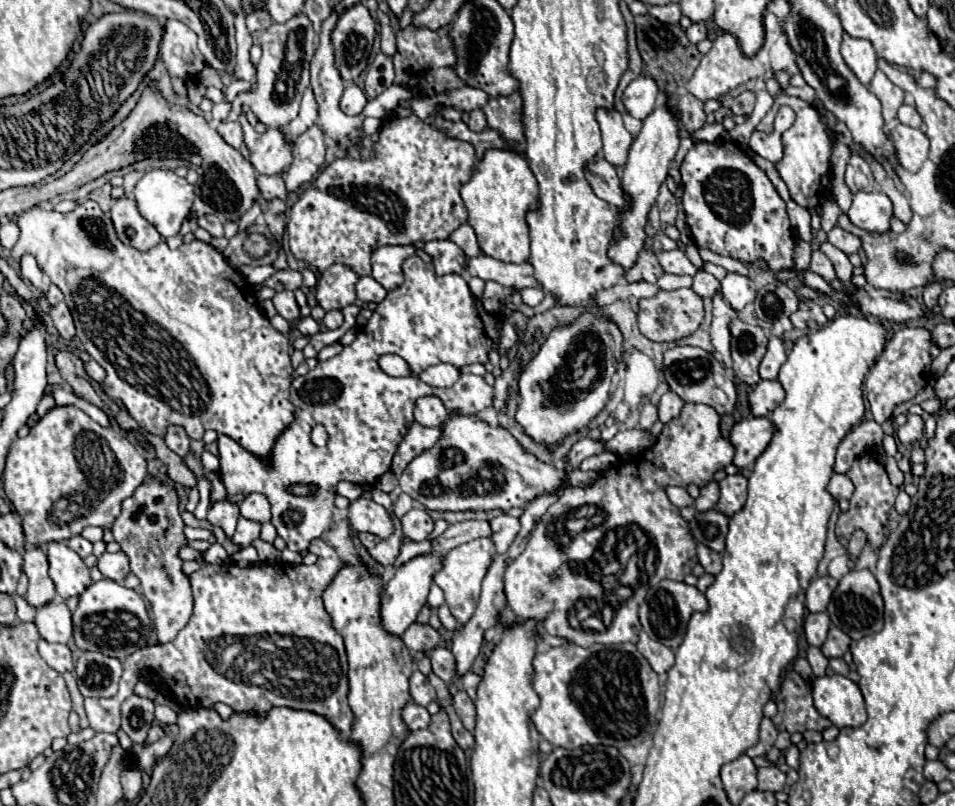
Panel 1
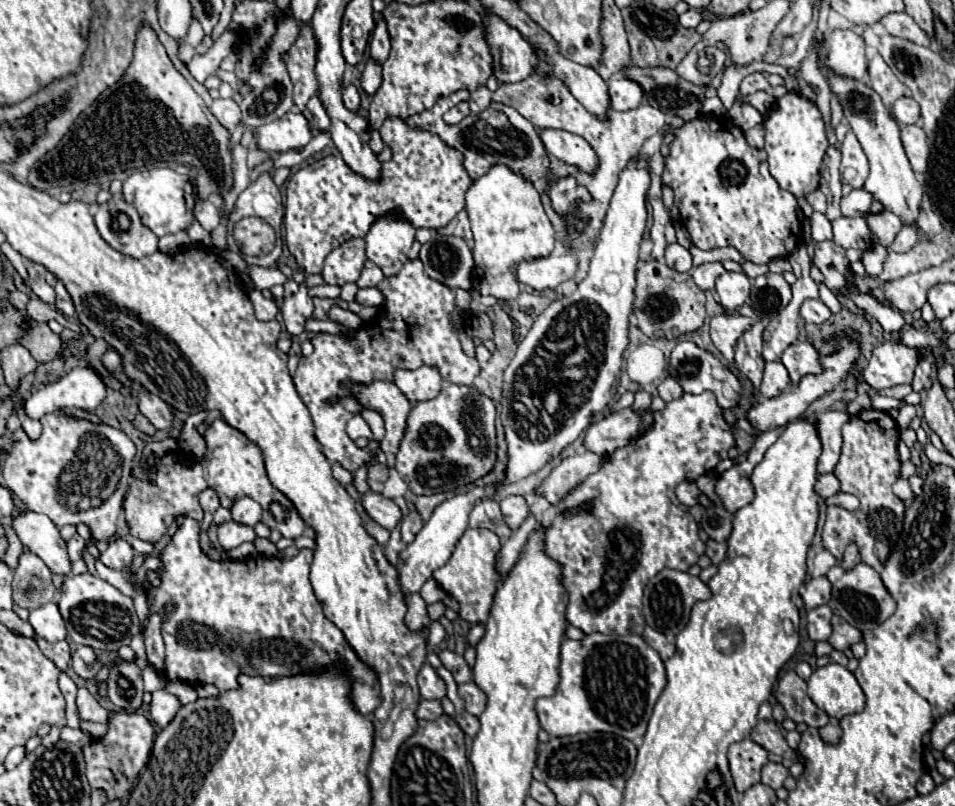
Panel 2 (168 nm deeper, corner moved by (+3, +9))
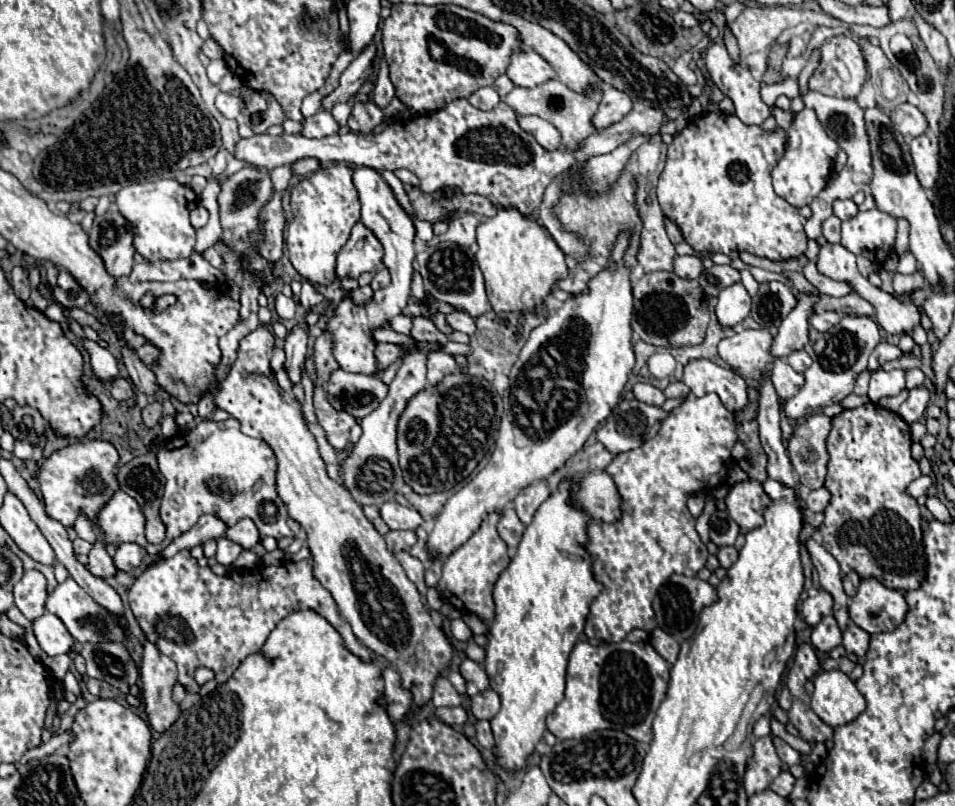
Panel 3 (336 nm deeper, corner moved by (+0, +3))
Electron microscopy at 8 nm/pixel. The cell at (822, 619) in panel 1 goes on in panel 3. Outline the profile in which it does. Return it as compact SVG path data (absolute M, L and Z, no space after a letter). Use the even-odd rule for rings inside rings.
M827 615L823 617L815 627L813 627L813 633L811 633L811 643L815 649L827 653L831 651L833 647L841 645L841 629L835 621L833 615Z

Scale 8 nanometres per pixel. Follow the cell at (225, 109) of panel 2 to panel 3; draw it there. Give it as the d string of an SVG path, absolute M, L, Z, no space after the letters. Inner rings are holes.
M219 93L215 107L223 113L227 119L239 119L241 117L241 107L239 107L239 97L231 93Z

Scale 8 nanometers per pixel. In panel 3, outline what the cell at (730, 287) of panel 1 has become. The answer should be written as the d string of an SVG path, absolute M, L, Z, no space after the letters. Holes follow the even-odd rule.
M735 283L719 293L719 303L715 307L717 319L725 327L739 325L751 311L751 297L741 283Z

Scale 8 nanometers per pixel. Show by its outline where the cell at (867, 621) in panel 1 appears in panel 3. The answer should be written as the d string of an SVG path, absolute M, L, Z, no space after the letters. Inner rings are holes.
M863 579L849 601L851 621L867 633L883 633L899 627L907 613L903 593L889 589L877 579Z

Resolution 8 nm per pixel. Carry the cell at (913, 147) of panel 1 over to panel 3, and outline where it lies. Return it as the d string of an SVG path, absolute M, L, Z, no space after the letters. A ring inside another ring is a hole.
M925 135L913 137L909 141L911 157L917 169L917 179L925 189L931 189L939 177L939 147L931 143Z

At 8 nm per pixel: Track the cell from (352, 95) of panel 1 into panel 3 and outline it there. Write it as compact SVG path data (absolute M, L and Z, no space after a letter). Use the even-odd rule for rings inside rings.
M353 101L349 115L349 129L355 133L371 133L383 119L383 111L375 103Z

